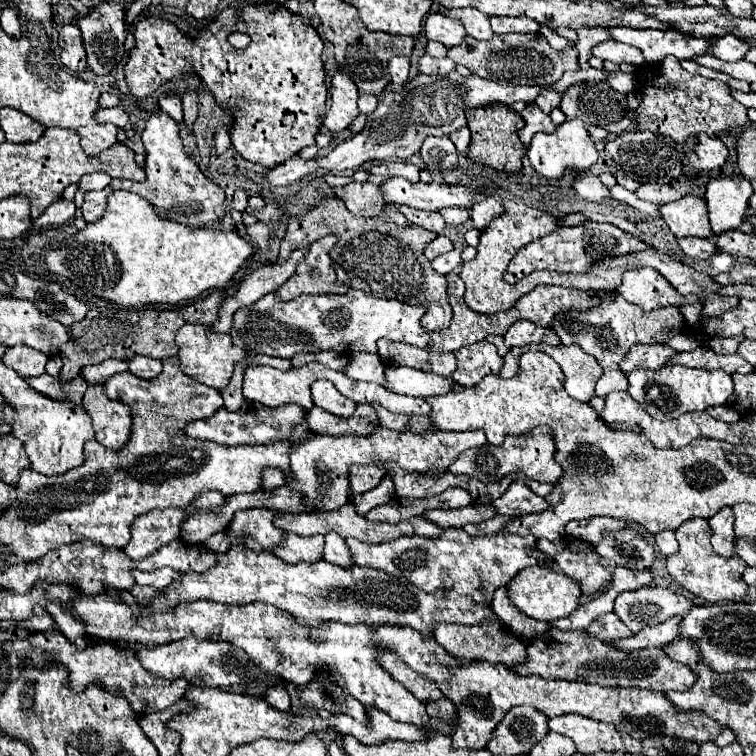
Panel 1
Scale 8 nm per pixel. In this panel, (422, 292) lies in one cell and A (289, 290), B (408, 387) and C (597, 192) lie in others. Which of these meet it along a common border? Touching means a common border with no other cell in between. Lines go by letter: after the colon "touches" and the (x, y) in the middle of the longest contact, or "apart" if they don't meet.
A: touches (330, 250)
B: apart
C: apart

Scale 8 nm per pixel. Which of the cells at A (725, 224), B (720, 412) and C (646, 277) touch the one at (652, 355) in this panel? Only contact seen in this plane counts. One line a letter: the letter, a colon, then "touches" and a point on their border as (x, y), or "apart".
A: apart
B: apart
C: apart

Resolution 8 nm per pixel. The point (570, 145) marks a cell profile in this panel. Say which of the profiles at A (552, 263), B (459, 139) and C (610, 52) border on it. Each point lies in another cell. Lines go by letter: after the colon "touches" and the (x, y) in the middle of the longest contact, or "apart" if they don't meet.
A: apart
B: apart
C: apart

